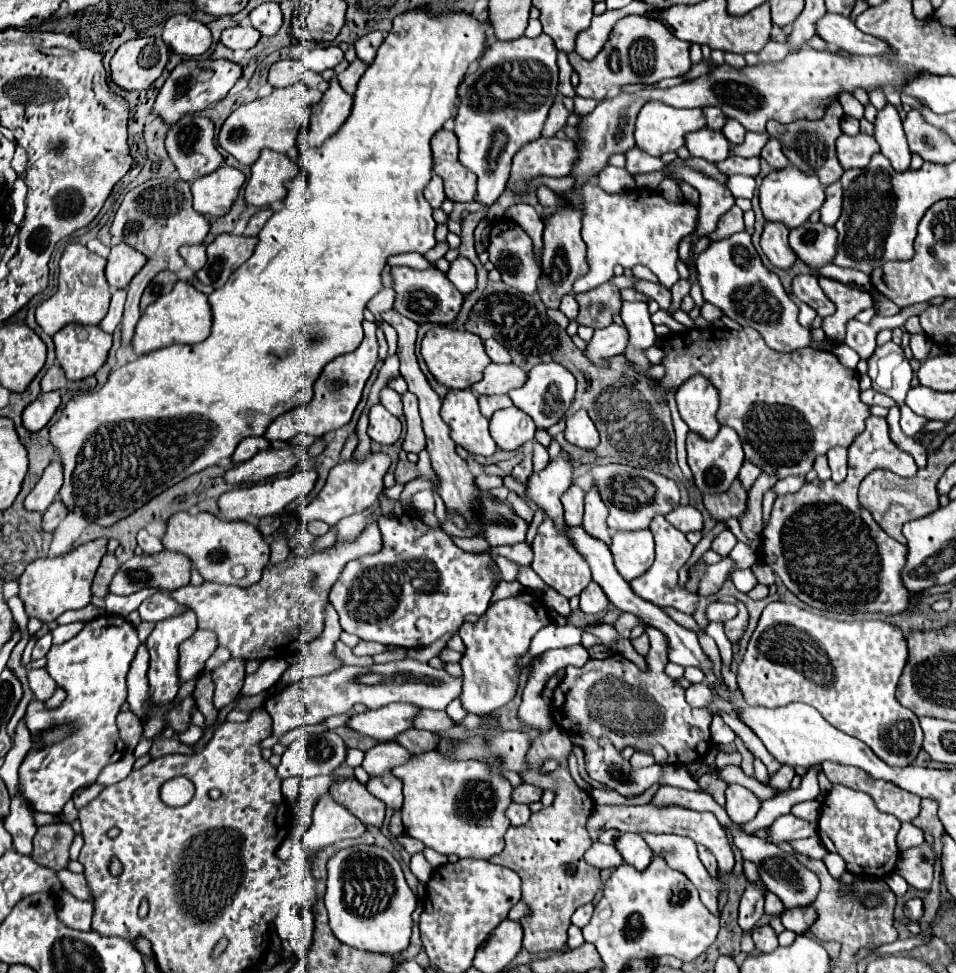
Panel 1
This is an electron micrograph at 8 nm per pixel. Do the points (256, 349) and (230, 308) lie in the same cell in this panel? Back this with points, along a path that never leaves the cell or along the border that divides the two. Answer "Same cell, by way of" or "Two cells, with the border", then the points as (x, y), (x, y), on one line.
Same cell, by way of (251, 329)

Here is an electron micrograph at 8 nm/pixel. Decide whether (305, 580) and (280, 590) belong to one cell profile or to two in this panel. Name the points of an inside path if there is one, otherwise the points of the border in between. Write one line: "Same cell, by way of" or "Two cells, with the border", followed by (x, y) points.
Same cell, by way of (293, 584)

